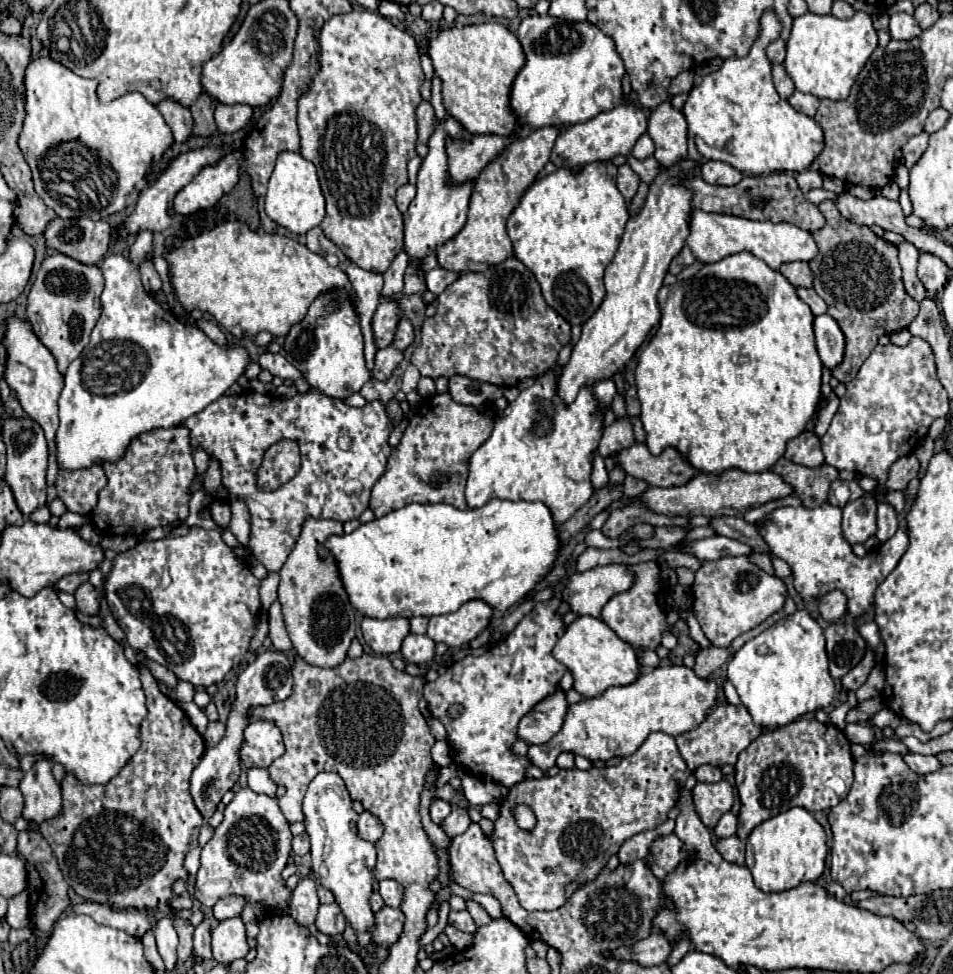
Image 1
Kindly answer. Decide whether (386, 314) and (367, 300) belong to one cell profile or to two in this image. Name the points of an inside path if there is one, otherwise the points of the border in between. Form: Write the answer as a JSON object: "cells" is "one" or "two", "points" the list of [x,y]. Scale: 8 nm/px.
{"cells":"two","points":[[379,349],[376,348],[376,343],[374,342],[372,320],[374,314],[376,313],[377,307],[379,306],[379,303],[381,303],[383,299]]}

